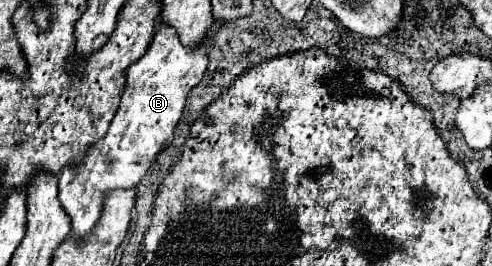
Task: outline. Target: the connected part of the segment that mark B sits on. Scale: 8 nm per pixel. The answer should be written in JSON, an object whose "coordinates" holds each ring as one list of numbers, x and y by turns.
{"coordinates":[[162,23,144,57,124,71,126,89,106,137,88,147,80,165,66,167,58,175,58,199,72,219,72,233,76,237,86,237,100,219,106,191,136,187,156,155,172,141,172,131,182,117,186,95,202,81,208,67,208,51,212,49,214,33,216,23,208,27,200,45,186,47,180,43,176,29]]}

